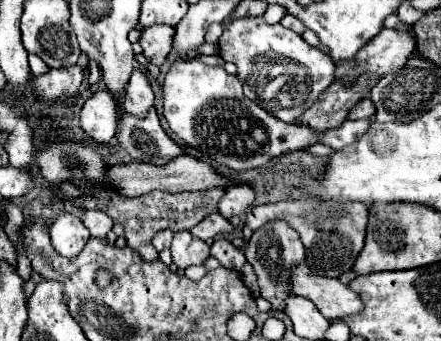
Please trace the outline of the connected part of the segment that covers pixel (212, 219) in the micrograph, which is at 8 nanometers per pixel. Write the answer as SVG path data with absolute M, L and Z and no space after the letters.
M215 213L215 215L205 217L201 223L197 223L197 225L191 229L191 235L199 237L199 239L203 239L203 241L209 241L209 239L213 239L213 237L219 235L219 233L231 233L231 231L233 231L233 227L227 223L227 219L221 217L219 213Z

